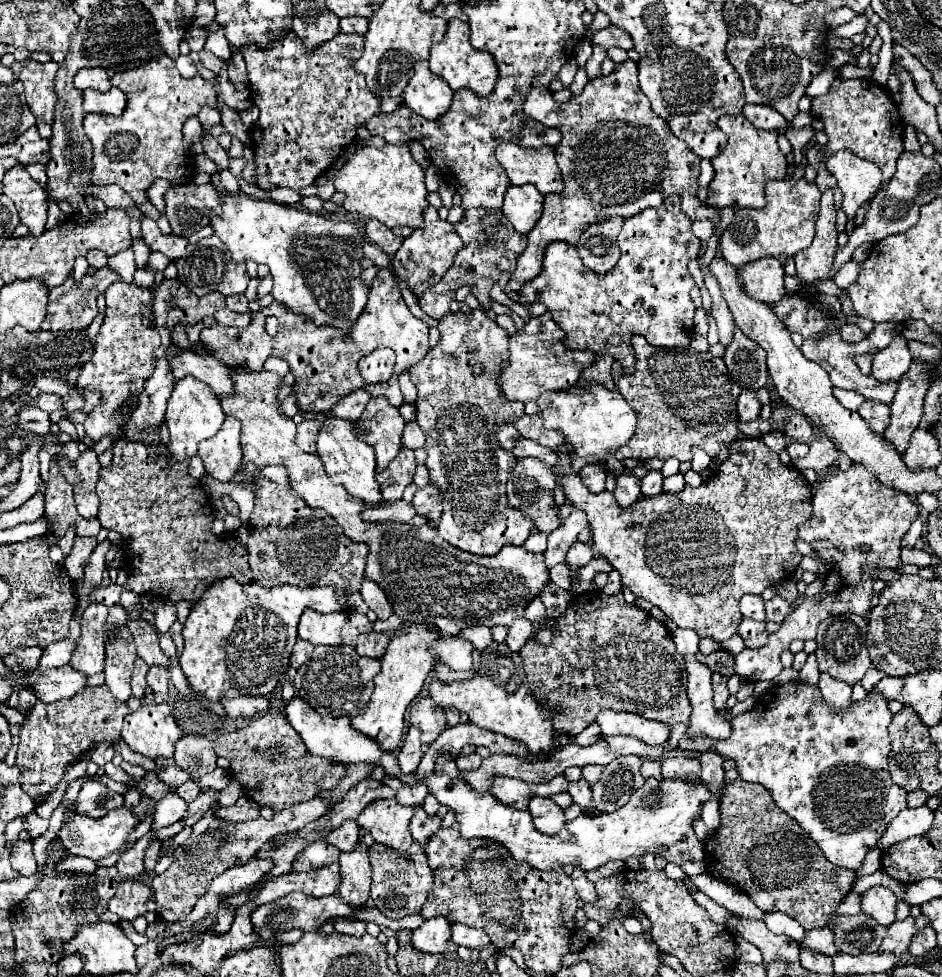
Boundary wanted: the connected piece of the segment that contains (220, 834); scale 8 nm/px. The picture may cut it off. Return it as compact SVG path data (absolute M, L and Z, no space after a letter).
M312 798L308 802L294 804L292 808L274 814L274 818L270 818L270 820L256 818L250 822L232 822L232 820L214 818L210 824L216 824L216 826L212 826L204 834L196 836L190 846L186 846L186 848L176 846L174 854L172 854L172 864L168 866L168 870L152 880L152 892L154 892L154 902L158 906L158 918L162 918L164 922L178 922L178 920L186 918L192 912L196 900L204 892L208 892L208 886L214 876L226 872L232 866L246 864L250 858L254 858L254 854L260 850L260 846L270 842L274 836L302 830L306 824L316 822L328 810L330 810L330 804L324 804L322 800Z

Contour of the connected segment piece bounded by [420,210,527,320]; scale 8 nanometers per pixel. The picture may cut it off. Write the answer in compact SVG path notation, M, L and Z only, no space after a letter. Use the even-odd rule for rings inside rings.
M466 210L462 222L458 222L454 226L454 230L462 238L464 246L456 254L454 264L448 268L448 272L442 276L442 280L438 284L434 284L432 288L428 288L428 292L424 292L424 296L420 298L422 310L436 320L440 316L444 316L444 312L450 312L448 304L454 298L456 290L464 284L472 286L472 294L478 298L482 308L490 308L492 284L500 278L500 272L504 272L504 270L512 272L516 268L516 258L520 256L524 246L527 246L527 235L518 234L512 228L512 224L508 224L508 220L504 220L500 210L496 210L496 212Z

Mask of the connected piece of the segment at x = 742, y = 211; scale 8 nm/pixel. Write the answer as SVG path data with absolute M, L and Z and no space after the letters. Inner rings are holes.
M774 180L766 184L764 208L738 208L732 224L720 236L720 250L726 262L742 268L766 256L796 256L814 240L814 224L820 210L820 190L806 180ZM780 240L780 242L776 242Z

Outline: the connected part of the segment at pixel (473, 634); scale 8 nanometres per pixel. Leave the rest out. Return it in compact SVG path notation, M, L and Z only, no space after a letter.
M474 626L474 628L468 628L468 630L460 632L458 636L460 636L460 638L464 636L464 640L472 642L474 648L480 650L480 652L492 644L492 634L490 634L490 628L486 628L486 626Z

